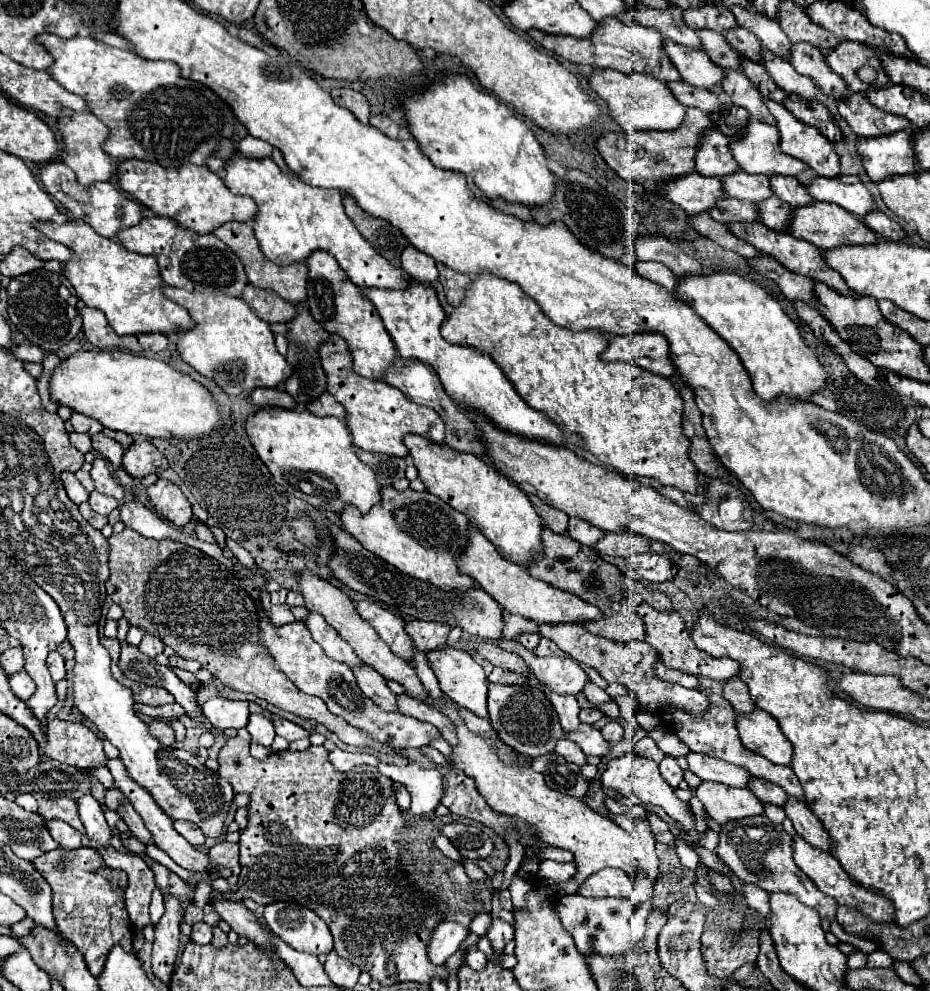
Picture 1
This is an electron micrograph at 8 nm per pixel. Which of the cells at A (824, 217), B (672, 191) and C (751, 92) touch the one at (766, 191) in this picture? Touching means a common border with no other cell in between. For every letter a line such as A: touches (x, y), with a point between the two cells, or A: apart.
A: apart
B: touches (723, 186)
C: apart

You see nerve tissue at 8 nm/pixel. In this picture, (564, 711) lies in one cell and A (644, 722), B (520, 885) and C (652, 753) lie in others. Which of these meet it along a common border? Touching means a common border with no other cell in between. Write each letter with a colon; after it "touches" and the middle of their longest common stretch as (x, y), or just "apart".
A: apart
B: apart
C: apart

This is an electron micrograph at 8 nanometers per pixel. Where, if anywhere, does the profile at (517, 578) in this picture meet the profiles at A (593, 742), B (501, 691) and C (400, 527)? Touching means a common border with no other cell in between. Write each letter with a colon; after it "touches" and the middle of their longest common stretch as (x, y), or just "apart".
A: apart
B: apart
C: touches (461, 556)

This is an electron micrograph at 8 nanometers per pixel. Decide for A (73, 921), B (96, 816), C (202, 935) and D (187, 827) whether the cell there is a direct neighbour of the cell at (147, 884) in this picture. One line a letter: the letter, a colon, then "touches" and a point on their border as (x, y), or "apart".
A: touches (127, 912)
B: touches (103, 845)
C: apart
D: apart

